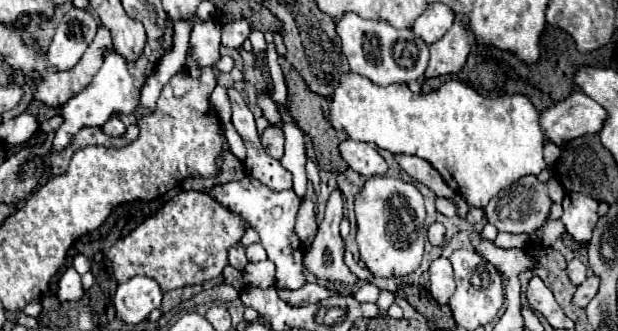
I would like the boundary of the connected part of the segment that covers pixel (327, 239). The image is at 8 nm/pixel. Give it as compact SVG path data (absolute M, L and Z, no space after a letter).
M333 191L327 201L325 217L319 225L319 233L315 235L311 247L303 253L303 267L317 279L353 287L359 283L359 277L351 273L351 269L343 261L345 247L339 235L341 219L343 219L343 199L339 191Z

